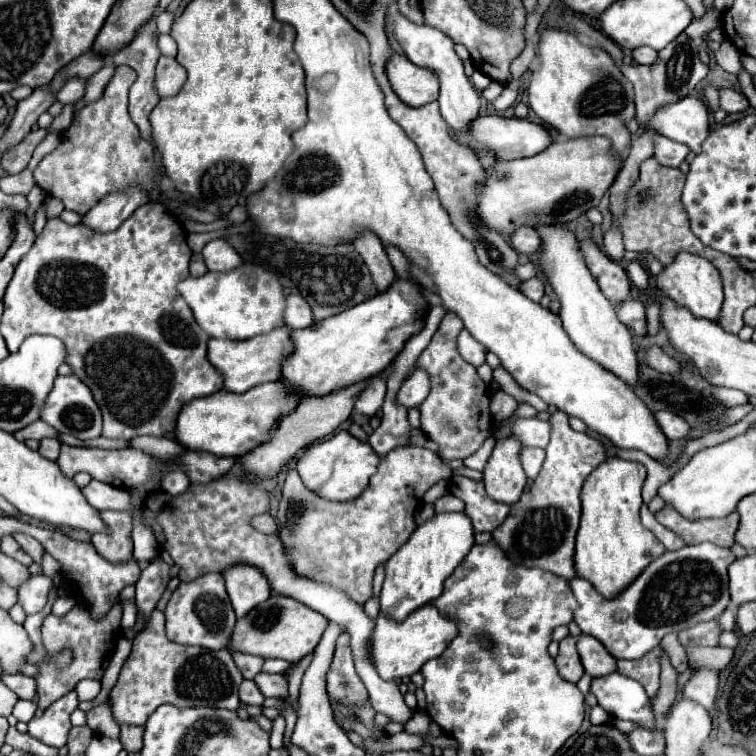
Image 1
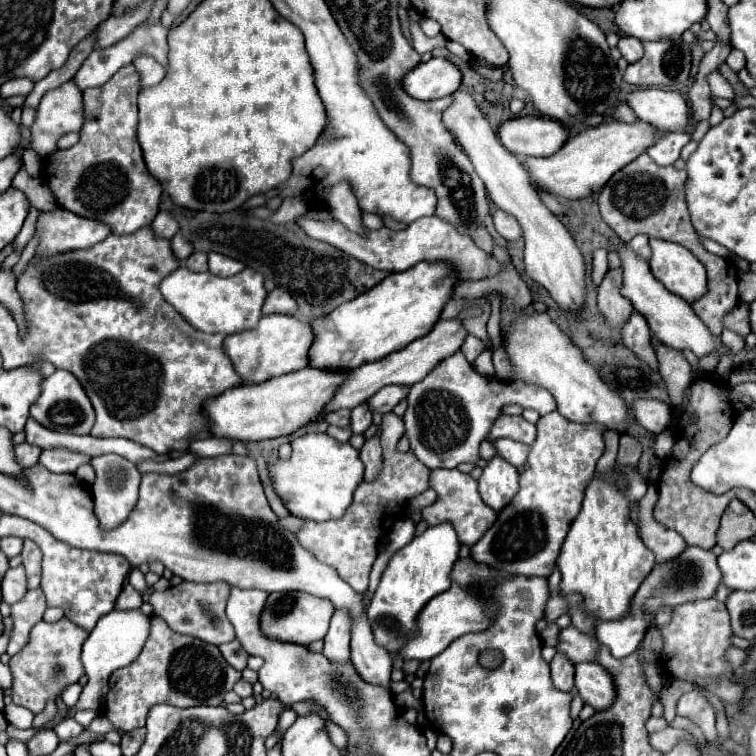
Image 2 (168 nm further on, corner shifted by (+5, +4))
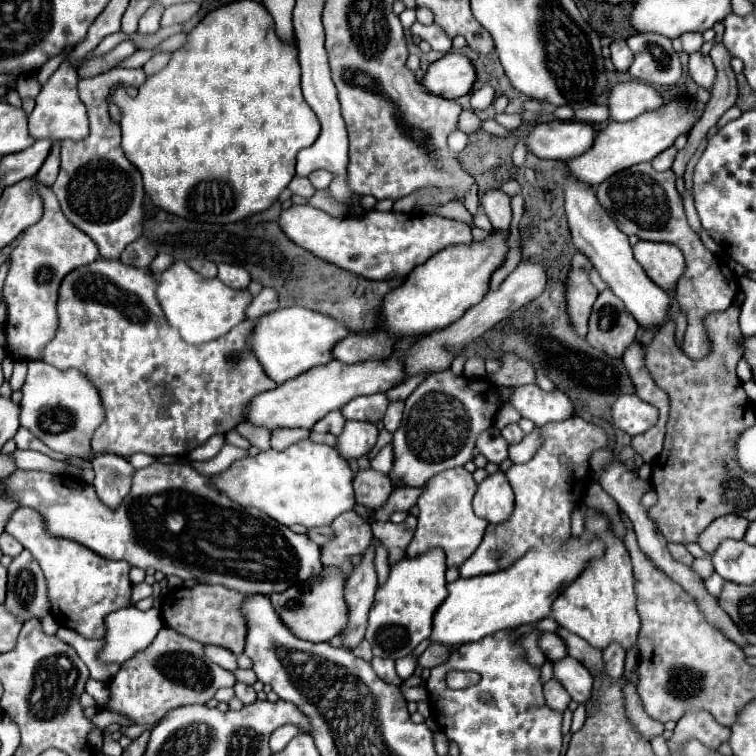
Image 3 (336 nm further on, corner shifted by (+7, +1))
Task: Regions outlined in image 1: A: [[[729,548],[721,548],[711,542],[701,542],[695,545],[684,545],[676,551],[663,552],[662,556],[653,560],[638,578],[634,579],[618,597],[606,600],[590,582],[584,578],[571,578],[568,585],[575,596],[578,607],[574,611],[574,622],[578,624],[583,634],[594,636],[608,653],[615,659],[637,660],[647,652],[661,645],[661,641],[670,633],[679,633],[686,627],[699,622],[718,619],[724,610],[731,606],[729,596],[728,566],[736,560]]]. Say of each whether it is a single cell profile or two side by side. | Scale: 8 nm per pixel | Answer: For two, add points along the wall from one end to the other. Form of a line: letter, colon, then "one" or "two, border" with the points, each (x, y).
A: one

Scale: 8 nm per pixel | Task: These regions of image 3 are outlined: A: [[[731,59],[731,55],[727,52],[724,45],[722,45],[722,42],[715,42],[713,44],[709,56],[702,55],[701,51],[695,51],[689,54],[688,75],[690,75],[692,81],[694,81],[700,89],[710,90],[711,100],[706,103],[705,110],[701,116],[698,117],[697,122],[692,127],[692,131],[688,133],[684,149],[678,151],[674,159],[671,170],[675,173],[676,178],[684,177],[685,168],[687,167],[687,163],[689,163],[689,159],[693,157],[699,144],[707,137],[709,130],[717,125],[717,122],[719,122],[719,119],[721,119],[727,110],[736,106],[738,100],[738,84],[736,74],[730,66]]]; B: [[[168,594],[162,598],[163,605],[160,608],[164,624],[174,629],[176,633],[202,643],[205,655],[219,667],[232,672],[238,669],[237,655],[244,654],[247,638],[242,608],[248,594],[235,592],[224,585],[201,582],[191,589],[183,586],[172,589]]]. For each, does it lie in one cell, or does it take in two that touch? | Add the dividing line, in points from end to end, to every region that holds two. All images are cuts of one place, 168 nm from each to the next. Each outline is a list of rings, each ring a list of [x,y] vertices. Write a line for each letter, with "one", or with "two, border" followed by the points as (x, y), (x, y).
A: two, border (710, 55), (715, 69), (714, 80), (710, 90)
B: two, border (204, 646), (206, 644), (216, 644), (228, 648), (236, 655)

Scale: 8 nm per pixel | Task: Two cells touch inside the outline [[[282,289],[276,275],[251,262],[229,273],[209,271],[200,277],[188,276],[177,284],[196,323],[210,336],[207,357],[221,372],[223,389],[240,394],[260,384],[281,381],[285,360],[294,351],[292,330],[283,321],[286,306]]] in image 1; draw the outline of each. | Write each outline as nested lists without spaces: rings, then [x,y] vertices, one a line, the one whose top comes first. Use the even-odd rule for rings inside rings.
[[[243,263],[229,273],[206,272],[203,276],[188,276],[177,284],[178,293],[191,308],[192,315],[210,339],[249,340],[284,326],[285,295],[276,275],[252,264]]]
[[[284,325],[249,340],[210,339],[207,357],[211,365],[221,372],[223,389],[240,394],[260,384],[281,381],[285,360],[294,351],[291,332],[291,328]]]

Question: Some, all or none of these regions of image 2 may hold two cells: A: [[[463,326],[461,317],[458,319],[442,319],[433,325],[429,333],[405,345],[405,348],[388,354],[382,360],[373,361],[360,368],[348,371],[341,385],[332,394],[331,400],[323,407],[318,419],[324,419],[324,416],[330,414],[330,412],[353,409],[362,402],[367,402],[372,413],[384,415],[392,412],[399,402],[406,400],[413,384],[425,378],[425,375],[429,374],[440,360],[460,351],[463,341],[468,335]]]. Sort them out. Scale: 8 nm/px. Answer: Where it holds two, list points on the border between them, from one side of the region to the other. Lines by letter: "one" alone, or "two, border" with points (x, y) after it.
A: two, border (409, 387), (402, 384), (384, 385), (367, 401)

